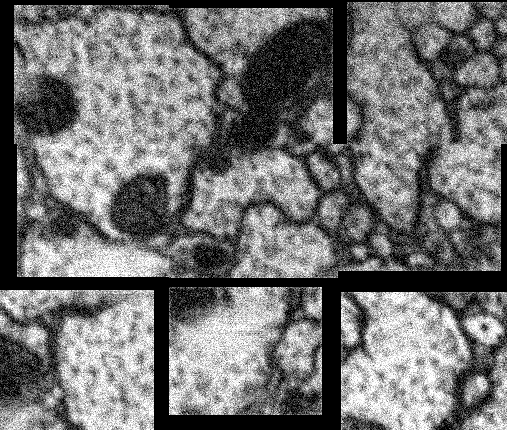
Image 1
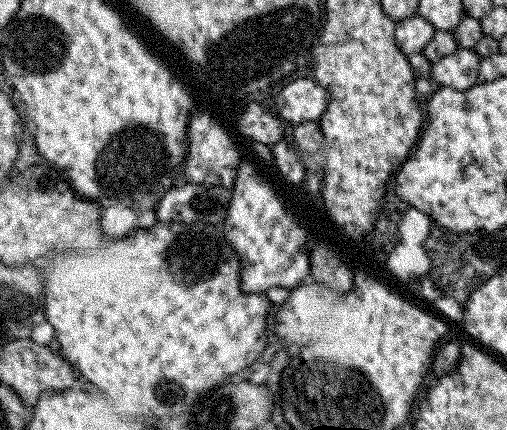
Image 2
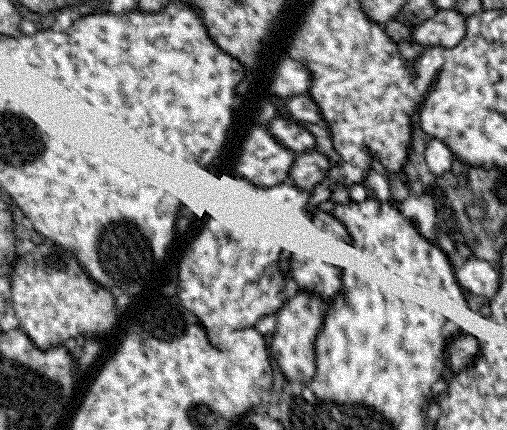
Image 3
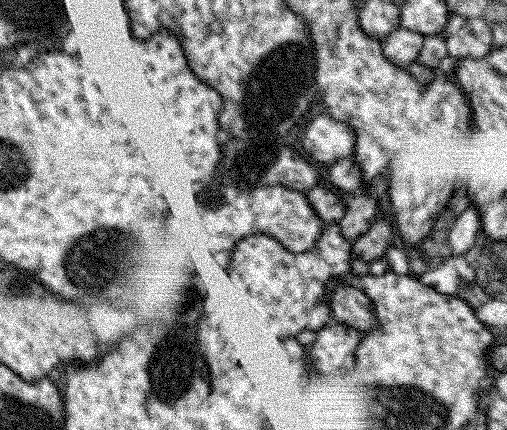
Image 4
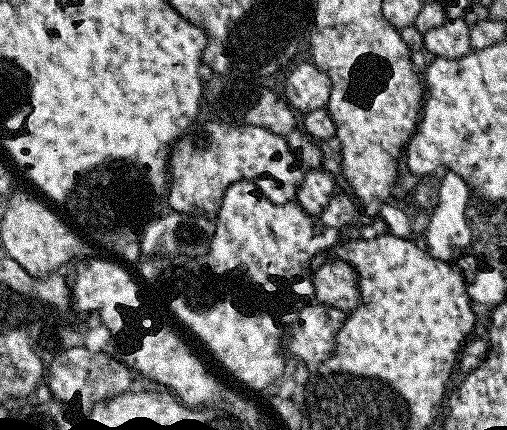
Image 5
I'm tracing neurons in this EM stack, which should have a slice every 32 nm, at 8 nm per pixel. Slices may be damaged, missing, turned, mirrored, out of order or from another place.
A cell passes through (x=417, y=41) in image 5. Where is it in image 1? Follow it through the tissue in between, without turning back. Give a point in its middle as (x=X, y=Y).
(x=441, y=72)

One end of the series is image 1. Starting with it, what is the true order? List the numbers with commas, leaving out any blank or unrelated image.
1, 3, 4, 2, 5

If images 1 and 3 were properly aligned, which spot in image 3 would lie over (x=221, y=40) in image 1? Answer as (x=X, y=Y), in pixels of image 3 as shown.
(x=243, y=40)

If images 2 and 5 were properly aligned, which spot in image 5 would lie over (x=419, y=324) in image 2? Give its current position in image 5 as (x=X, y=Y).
(x=440, y=326)

